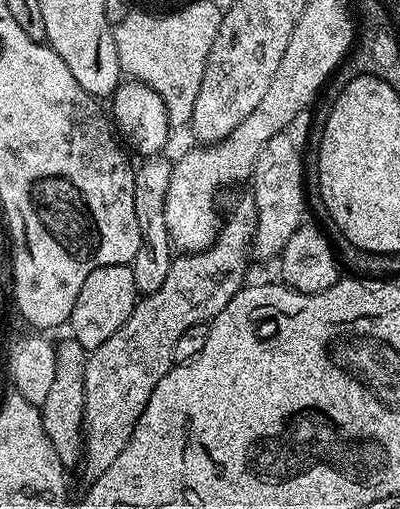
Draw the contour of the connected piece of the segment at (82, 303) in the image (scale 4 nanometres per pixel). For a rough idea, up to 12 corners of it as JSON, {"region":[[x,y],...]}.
{"region":[[129,264],[84,278],[68,321],[81,348],[99,348],[140,299]]}

